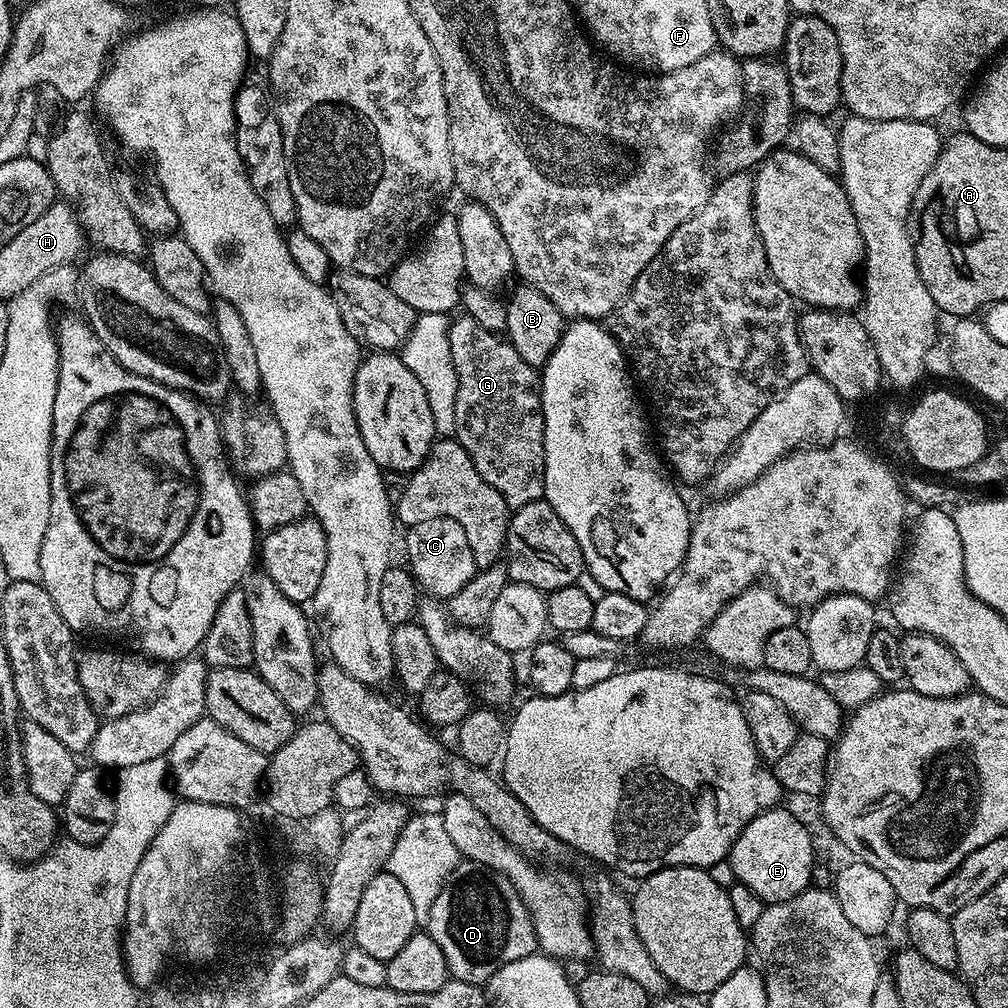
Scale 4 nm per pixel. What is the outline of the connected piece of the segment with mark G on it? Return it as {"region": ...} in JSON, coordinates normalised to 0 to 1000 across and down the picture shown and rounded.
{"region":[[[456,312],[444,328],[446,355],[454,375],[454,395],[450,395],[450,423],[453,437],[466,450],[474,470],[490,482],[511,506],[540,495],[540,408],[536,394],[537,370],[514,352],[514,347],[497,330],[482,327],[470,315]]]}

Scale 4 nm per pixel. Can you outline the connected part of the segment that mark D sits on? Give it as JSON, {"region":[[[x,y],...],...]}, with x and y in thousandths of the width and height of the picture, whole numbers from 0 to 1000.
{"region":[[[457,852],[453,860],[440,871],[440,878],[427,900],[423,924],[431,931],[431,935],[435,935],[438,950],[442,950],[445,969],[463,976],[483,977],[485,970],[498,962],[502,954],[514,954],[514,950],[529,947],[534,940],[528,912],[514,883],[510,883],[508,876],[498,866],[469,853]]]}

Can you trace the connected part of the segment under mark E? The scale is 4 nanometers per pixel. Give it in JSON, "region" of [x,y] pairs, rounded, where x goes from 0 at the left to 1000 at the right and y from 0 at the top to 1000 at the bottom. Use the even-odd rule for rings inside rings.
{"region":[[[778,800],[764,802],[746,813],[726,837],[724,852],[731,874],[744,879],[744,883],[748,883],[748,887],[752,887],[752,891],[756,891],[759,898],[780,895],[796,887],[807,876],[806,856],[810,849],[806,846],[806,829],[802,826],[801,819],[788,807],[781,806]]]}

